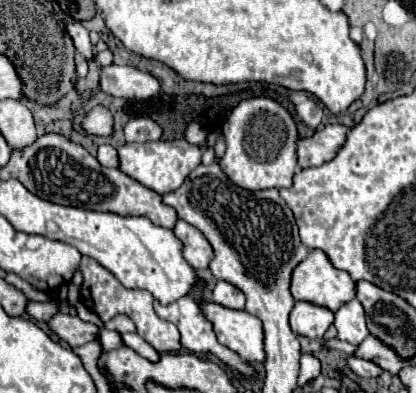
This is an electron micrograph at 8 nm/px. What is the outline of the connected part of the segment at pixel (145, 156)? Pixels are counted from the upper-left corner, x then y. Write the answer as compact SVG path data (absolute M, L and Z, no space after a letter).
M217 128L213 132L207 132L207 144L205 146L191 144L185 138L173 140L173 142L157 140L157 142L145 142L145 144L125 144L117 150L119 152L119 162L121 162L119 168L127 176L141 182L143 186L147 186L147 188L151 188L159 194L167 194L171 190L177 190L183 184L183 180L189 176L189 172L195 170L201 164L201 156L203 156L205 148L215 146L219 136L221 136L221 128Z

